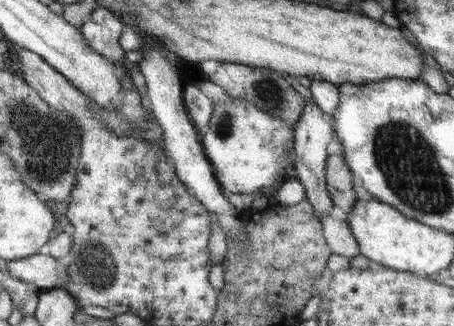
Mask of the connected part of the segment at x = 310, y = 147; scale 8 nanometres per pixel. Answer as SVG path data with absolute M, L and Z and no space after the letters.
M306 100L304 112L300 115L299 123L295 125L294 130L296 161L292 174L305 186L307 202L314 209L316 217L322 220L322 217L334 207L325 182L325 167L329 158L327 148L336 137L333 124L329 116L316 105L316 102Z

